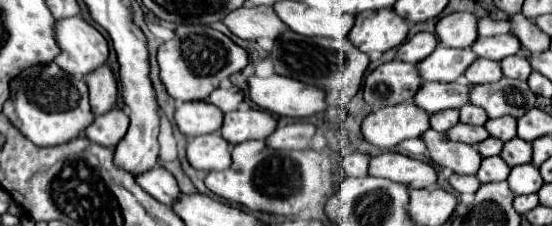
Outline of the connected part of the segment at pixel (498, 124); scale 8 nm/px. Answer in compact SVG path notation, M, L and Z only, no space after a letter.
M515 117L489 119L485 129L491 133L491 137L497 137L501 141L509 141L509 139L517 137L517 119Z

